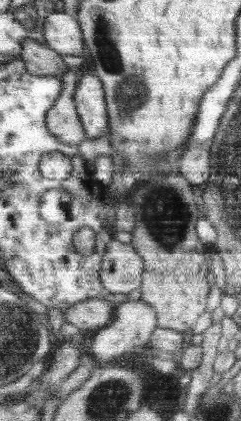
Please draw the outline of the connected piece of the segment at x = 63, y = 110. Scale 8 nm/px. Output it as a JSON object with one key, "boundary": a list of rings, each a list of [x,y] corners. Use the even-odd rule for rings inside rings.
{"boundary":[[[82,68],[70,69],[65,74],[65,92],[46,118],[47,134],[74,146],[82,145],[89,138],[76,102],[82,74]]]}

